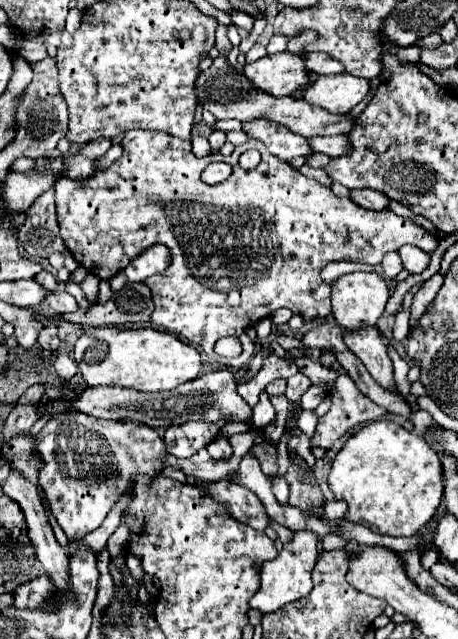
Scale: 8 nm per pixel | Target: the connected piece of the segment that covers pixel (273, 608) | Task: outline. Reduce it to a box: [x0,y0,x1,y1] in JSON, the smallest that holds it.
[249,530,319,614]

